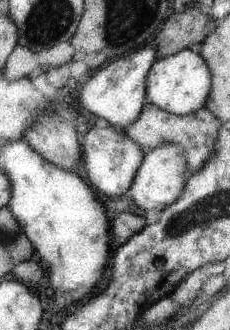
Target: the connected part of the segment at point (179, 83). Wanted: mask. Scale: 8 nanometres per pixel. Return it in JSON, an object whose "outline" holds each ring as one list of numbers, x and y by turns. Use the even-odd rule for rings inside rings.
{"outline":[[185,49,177,54,157,59,150,66,145,94,148,95,150,104,170,114,183,116,205,109,204,104,210,94,210,88,212,80,204,58,190,49]]}

